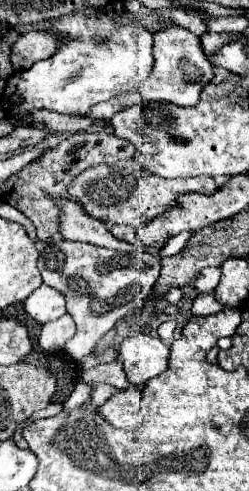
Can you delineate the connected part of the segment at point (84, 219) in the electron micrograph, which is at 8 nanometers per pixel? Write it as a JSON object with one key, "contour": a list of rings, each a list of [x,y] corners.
{"contour":[[[56,198],[56,204],[60,206],[60,234],[66,240],[78,240],[104,248],[114,248],[118,252],[130,252],[134,248],[128,242],[114,238],[104,222],[98,222],[96,218],[82,212],[76,206],[76,202],[66,198]]]}

